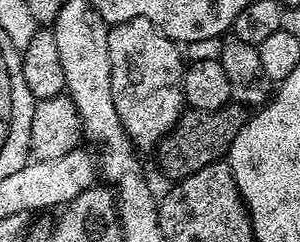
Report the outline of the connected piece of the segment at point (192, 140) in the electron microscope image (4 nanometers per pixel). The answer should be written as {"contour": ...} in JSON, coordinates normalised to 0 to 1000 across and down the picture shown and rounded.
{"contour":[[[767,430],[727,455],[620,450],[570,550],[540,570],[517,607],[517,640],[523,636],[540,711],[563,744],[600,744],[663,711],[663,694],[690,678],[740,665],[760,640],[797,529],[810,529],[820,483],[820,442],[800,430]]]}

